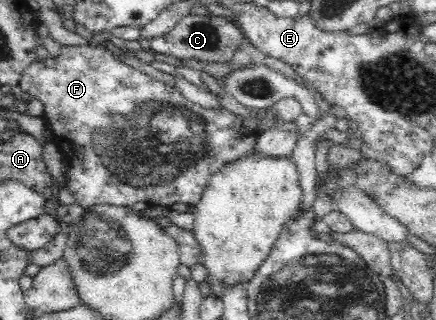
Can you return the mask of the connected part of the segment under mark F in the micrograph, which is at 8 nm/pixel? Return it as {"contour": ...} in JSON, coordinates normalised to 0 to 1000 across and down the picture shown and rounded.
{"contour":[[[206,138],[190,144],[142,144],[138,175],[119,181],[110,175],[103,191],[87,184],[78,188],[69,203],[50,225],[44,269],[55,284],[64,284],[73,303],[92,309],[101,325],[101,350],[96,356],[99,391],[106,403],[115,403],[122,447],[126,447],[133,466],[140,472],[147,497],[161,516],[163,563],[158,566],[161,606],[170,619],[170,641],[179,641],[193,653],[211,650],[220,641],[261,641],[280,644],[284,650],[300,644],[317,631],[335,631],[344,644],[376,644],[388,650],[404,634],[427,638],[429,644],[445,644],[459,634],[466,597],[477,581],[482,553],[509,528],[514,509],[528,509],[537,497],[550,497],[550,491],[564,491],[573,478],[583,478],[585,459],[592,441],[592,425],[606,409],[601,369],[617,369],[628,363],[638,369],[635,347],[626,334],[610,334],[610,341],[580,341],[583,353],[573,366],[555,366],[532,353],[528,341],[514,341],[507,325],[500,334],[470,338],[454,325],[445,325],[422,306],[413,294],[408,275],[388,269],[385,263],[339,238],[319,219],[312,219],[280,191],[271,188],[252,156],[245,156],[236,141]]]}

